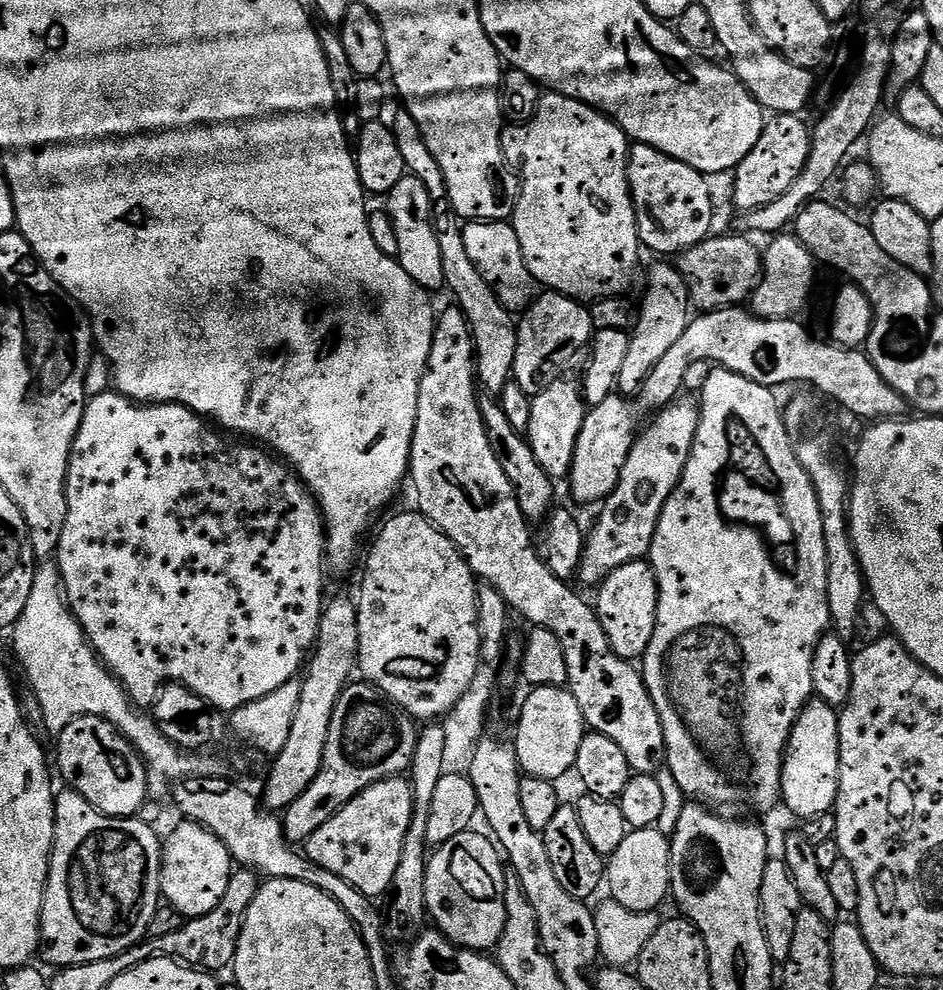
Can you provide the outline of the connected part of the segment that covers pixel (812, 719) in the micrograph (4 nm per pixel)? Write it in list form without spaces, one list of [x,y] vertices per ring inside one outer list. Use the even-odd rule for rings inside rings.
[[[815,698],[798,714],[788,739],[788,749],[784,752],[782,766],[782,782],[780,794],[783,807],[788,807],[796,816],[811,818],[833,811],[838,798],[838,782],[840,781],[840,717],[837,709],[830,707],[826,702]]]

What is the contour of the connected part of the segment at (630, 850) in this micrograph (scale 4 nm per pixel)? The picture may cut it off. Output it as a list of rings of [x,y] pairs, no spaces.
[[[659,827],[638,828],[614,850],[606,864],[606,886],[612,890],[611,899],[630,912],[655,912],[659,904],[669,899],[672,887],[672,846]]]

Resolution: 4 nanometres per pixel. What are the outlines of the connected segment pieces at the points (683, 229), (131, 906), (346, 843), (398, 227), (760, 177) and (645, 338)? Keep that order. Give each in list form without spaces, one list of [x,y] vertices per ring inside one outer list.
[[[633,143],[628,153],[628,185],[632,191],[632,205],[636,208],[636,225],[640,242],[652,252],[679,254],[707,240],[711,233],[711,202],[708,177],[704,173],[659,152],[654,146]]]
[[[64,790],[56,796],[56,837],[52,847],[52,861],[48,871],[48,885],[42,902],[42,918],[40,919],[40,943],[42,956],[50,963],[56,964],[57,969],[69,968],[75,964],[98,962],[102,958],[114,958],[122,954],[127,948],[141,943],[148,936],[148,927],[152,924],[154,914],[162,906],[160,891],[160,865],[162,863],[162,840],[156,837],[157,829],[151,824],[144,824],[139,818],[121,818],[102,814],[90,801],[82,798],[82,794],[71,790]]]
[[[391,776],[388,780],[379,780],[376,784],[371,784],[366,790],[362,790],[362,794],[358,794],[346,806],[342,806],[342,810],[338,810],[338,814],[334,814],[330,822],[326,822],[326,826],[322,826],[306,841],[306,855],[318,866],[325,867],[332,874],[345,879],[362,894],[371,898],[379,898],[380,895],[383,897],[392,887],[394,870],[398,870],[402,846],[406,842],[411,821],[411,783],[407,779]]]
[[[405,174],[402,182],[394,186],[386,197],[386,211],[392,220],[394,234],[398,234],[398,254],[402,270],[418,282],[418,286],[435,290],[445,287],[444,275],[442,274],[442,253],[438,248],[438,240],[434,234],[434,226],[431,225],[431,202],[430,194],[427,193],[426,186],[422,184],[418,177]]]
[[[796,114],[773,115],[765,123],[754,150],[750,150],[750,154],[746,154],[746,158],[742,158],[742,162],[734,169],[733,202],[737,213],[758,210],[774,202],[782,194],[786,194],[790,186],[794,186],[798,174],[802,174],[802,168],[806,166],[806,158],[810,158],[812,145],[809,125],[804,125],[800,119],[801,117]]]
[[[675,263],[656,264],[648,272],[648,285],[644,288],[644,301],[638,304],[638,319],[631,333],[630,354],[622,366],[619,391],[624,394],[639,393],[644,380],[666,358],[674,344],[682,338],[690,319],[688,287]]]

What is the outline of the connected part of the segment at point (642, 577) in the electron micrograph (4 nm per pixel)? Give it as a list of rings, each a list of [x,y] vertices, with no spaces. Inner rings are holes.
[[[647,559],[631,560],[629,564],[618,566],[599,585],[600,592],[594,599],[596,617],[602,622],[602,630],[606,630],[606,638],[610,638],[610,646],[618,658],[629,662],[639,661],[650,646],[650,638],[654,638],[656,611],[660,601],[660,591],[656,575]]]

